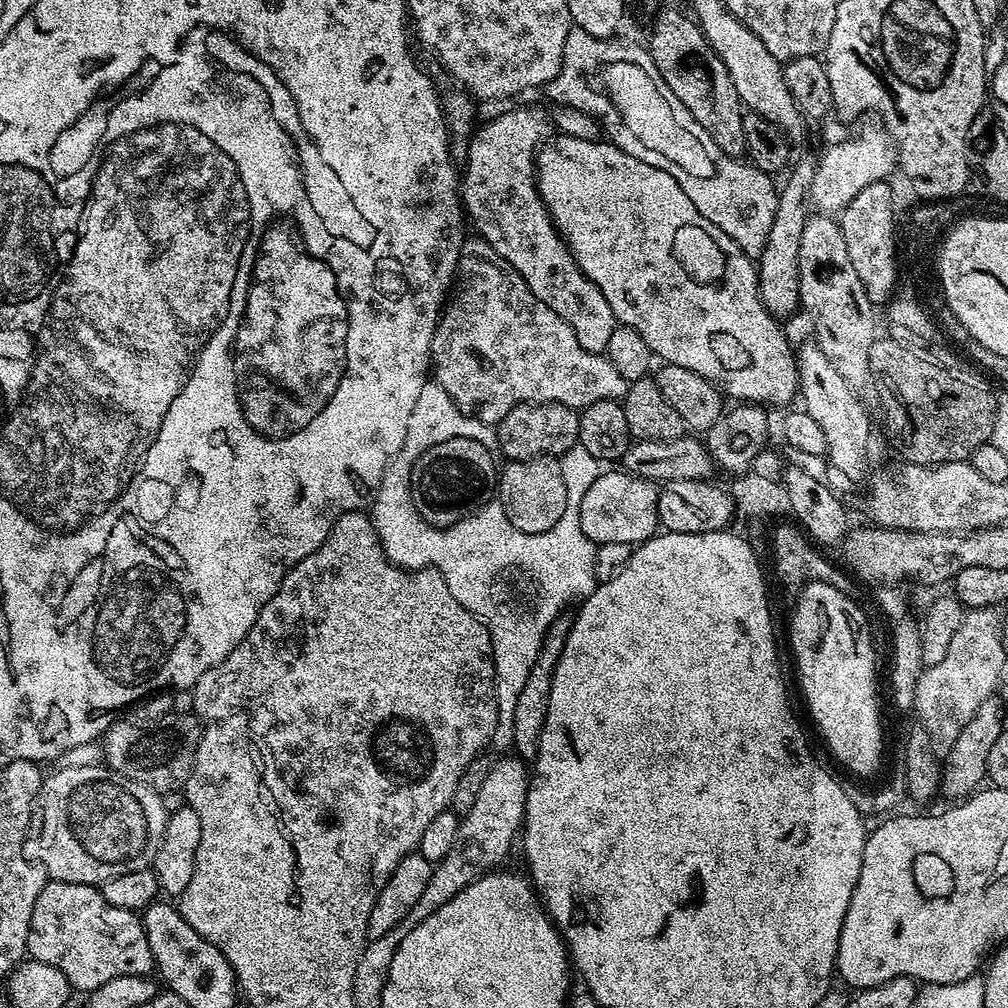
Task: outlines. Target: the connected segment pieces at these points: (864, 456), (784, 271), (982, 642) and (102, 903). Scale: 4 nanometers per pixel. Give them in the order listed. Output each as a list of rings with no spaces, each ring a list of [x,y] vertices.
[[[809,342],[795,349],[796,369],[798,370],[798,389],[799,399],[804,399],[802,404],[803,411],[810,414],[810,418],[814,418],[814,422],[818,422],[818,426],[822,426],[822,434],[826,436],[826,459],[837,473],[840,472],[848,480],[865,479],[864,471],[868,468],[868,435],[872,432],[872,424],[868,421],[868,412],[864,409],[864,404],[860,401],[860,392],[852,388],[846,382],[846,378],[842,378],[842,374],[838,374],[838,370],[834,370],[834,366],[830,366],[830,358],[826,358],[826,354],[822,354],[819,344]]]
[[[804,160],[796,169],[794,168],[787,173],[789,176],[784,188],[782,184],[779,189],[774,226],[770,226],[770,234],[766,238],[766,246],[759,254],[756,270],[758,286],[760,287],[760,301],[766,306],[768,313],[777,318],[785,318],[784,316],[788,316],[792,311],[797,311],[800,308],[798,250],[802,246],[808,187],[814,179],[816,164],[812,160],[811,162]]]
[[[970,608],[962,618],[962,626],[954,634],[946,658],[935,666],[924,668],[912,695],[919,727],[930,734],[937,753],[947,754],[962,734],[962,726],[974,718],[974,710],[993,695],[1004,672],[1004,644],[1000,641],[1000,616],[996,608]]]
[[[53,879],[34,902],[27,955],[62,970],[81,994],[93,992],[110,978],[148,976],[154,968],[144,921],[137,913],[110,906],[99,887]]]

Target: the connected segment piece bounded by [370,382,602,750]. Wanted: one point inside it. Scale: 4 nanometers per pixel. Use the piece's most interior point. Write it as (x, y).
(517, 583)

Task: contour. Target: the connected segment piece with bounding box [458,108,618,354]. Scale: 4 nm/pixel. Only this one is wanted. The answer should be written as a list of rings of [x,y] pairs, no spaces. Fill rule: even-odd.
[[[512,108],[484,125],[477,127],[466,146],[468,165],[462,168],[462,179],[458,184],[458,196],[467,219],[476,227],[475,235],[485,240],[492,249],[506,262],[518,270],[518,274],[530,286],[530,290],[558,318],[562,318],[574,330],[574,338],[578,338],[582,350],[590,352],[607,353],[610,334],[618,327],[614,310],[610,310],[610,302],[602,298],[602,290],[582,274],[578,262],[572,256],[564,239],[548,217],[548,207],[536,189],[536,153],[542,141],[549,135],[548,116],[540,108]]]

